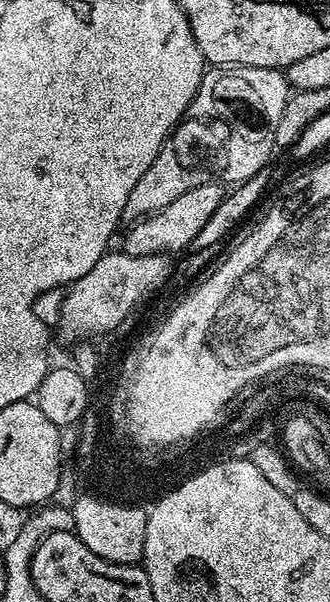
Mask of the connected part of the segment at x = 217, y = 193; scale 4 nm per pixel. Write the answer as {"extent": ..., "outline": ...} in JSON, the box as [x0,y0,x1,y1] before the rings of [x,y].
{"extent":[124,182,226,256],"outline":[[[208,182],[199,188],[191,188],[183,192],[183,196],[179,196],[179,200],[174,200],[172,204],[167,204],[167,208],[132,223],[126,229],[129,231],[125,234],[124,253],[131,256],[172,255],[173,250],[181,250],[184,246],[192,247],[193,241],[211,219],[212,213],[219,208],[226,195],[226,187],[220,182]]]}

